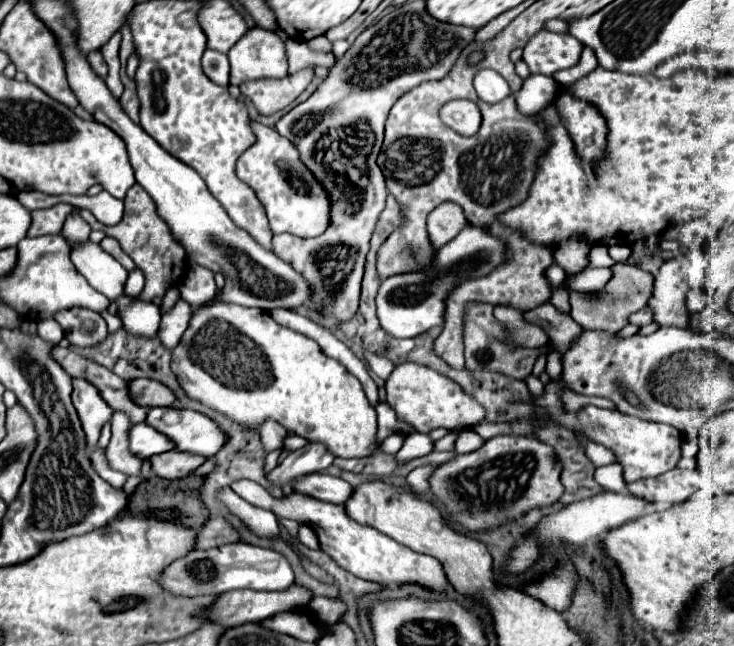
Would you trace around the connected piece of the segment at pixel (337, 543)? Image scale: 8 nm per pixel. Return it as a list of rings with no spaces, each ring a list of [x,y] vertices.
[[[246,478],[236,480],[232,484],[232,490],[258,508],[272,510],[280,518],[290,518],[290,520],[296,520],[300,524],[310,526],[314,530],[314,534],[318,536],[320,550],[326,552],[340,568],[348,570],[354,576],[378,582],[382,586],[398,586],[404,582],[418,582],[420,586],[426,586],[426,588],[438,590],[438,592],[448,588],[448,580],[446,580],[446,574],[442,570],[442,564],[434,556],[414,552],[408,546],[398,544],[396,540],[384,536],[382,532],[378,532],[370,526],[356,524],[354,520],[350,520],[346,516],[344,506],[328,504],[328,502],[310,498],[310,496],[300,494],[300,492],[292,492],[286,498],[274,498],[264,486],[260,486],[254,480],[246,480]]]

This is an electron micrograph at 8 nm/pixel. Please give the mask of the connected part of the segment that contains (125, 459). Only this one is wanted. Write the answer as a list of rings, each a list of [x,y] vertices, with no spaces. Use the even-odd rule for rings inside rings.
[[[114,412],[110,422],[112,422],[112,438],[108,448],[104,450],[110,468],[126,476],[140,476],[142,460],[132,456],[130,450],[126,448],[126,428],[130,428],[130,420],[122,412]]]

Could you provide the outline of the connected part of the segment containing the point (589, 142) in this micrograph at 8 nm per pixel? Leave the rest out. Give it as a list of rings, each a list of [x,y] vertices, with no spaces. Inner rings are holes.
[[[563,91],[556,96],[554,103],[562,114],[564,126],[570,132],[576,152],[586,160],[598,160],[604,156],[606,148],[606,122],[596,108],[574,98]]]

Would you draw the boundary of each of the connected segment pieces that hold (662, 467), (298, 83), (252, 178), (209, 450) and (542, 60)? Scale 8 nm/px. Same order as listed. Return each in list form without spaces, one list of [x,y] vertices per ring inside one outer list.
[[[588,405],[582,408],[578,414],[566,414],[566,412],[552,412],[552,420],[558,420],[562,426],[570,430],[580,430],[590,440],[606,446],[608,450],[614,452],[618,464],[624,468],[624,478],[626,482],[638,480],[638,478],[648,478],[648,476],[658,476],[664,474],[672,468],[676,468],[680,460],[680,446],[682,446],[682,432],[676,430],[674,426],[652,426],[655,422],[641,423],[638,418],[616,414],[616,410],[608,408],[598,408],[595,405]]]
[[[306,68],[296,74],[288,74],[282,80],[252,80],[240,85],[240,92],[254,102],[260,114],[274,114],[286,108],[298,96],[308,86],[312,76],[314,76],[312,68]]]
[[[256,120],[250,122],[250,128],[256,136],[256,142],[246,148],[246,152],[238,158],[236,176],[256,192],[258,200],[266,208],[272,232],[288,232],[300,238],[312,238],[322,234],[328,224],[328,196],[326,192],[322,192],[322,186],[314,180],[310,170],[300,162],[298,150],[274,128],[268,128]]]
[[[150,408],[144,422],[168,436],[178,452],[212,456],[226,442],[226,436],[210,418],[192,410]]]
[[[542,28],[524,46],[522,60],[532,74],[550,76],[558,70],[570,68],[580,60],[582,44],[572,34],[558,34]]]

